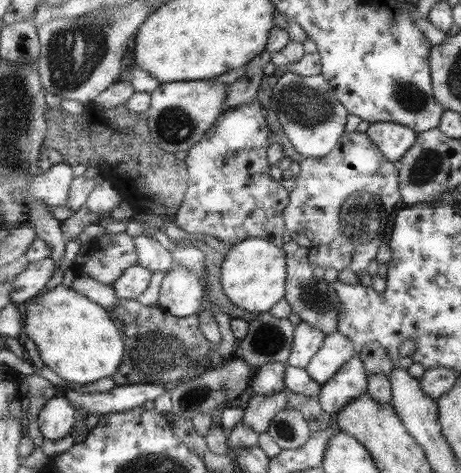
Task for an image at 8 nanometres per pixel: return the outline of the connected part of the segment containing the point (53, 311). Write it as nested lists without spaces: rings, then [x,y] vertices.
[[[62,284],[26,304],[24,335],[33,340],[47,368],[67,382],[81,385],[111,378],[126,355],[124,336],[110,312],[88,296]]]

